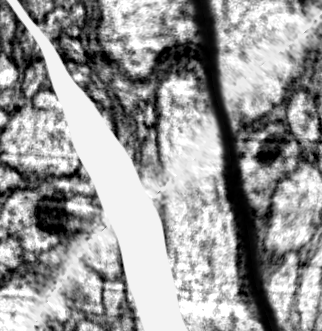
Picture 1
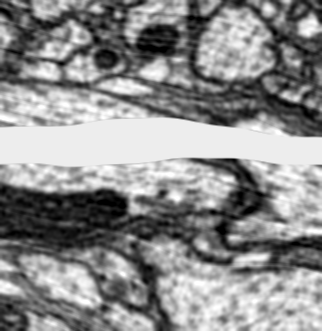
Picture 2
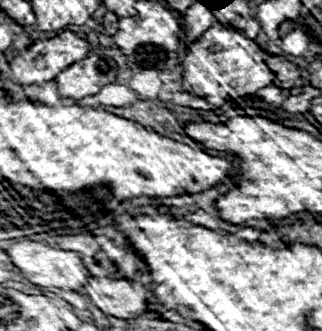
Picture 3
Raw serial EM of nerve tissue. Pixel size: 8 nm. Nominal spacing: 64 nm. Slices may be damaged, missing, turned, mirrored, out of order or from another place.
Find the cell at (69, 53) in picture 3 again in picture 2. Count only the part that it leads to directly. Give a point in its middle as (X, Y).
(54, 44)

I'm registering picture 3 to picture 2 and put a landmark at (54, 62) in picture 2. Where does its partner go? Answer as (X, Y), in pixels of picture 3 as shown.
(54, 81)

